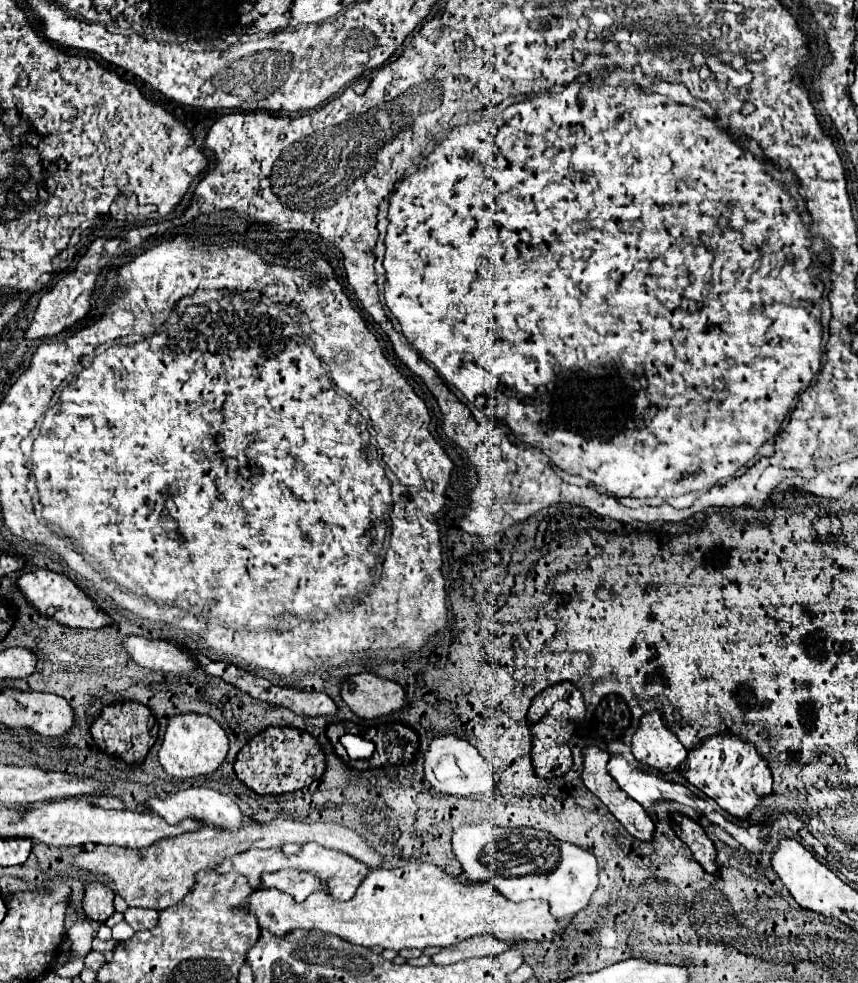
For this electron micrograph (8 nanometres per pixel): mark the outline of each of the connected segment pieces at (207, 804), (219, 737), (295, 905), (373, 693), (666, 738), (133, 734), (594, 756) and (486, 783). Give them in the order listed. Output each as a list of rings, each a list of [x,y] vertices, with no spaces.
[[[188,788],[188,790],[168,794],[168,796],[152,796],[146,800],[146,804],[170,824],[178,824],[182,818],[192,816],[192,818],[200,820],[202,824],[232,830],[232,828],[242,826],[242,822],[246,820],[246,816],[240,812],[240,808],[236,806],[236,802],[232,798],[228,798],[216,790],[210,790],[210,788]]]
[[[188,712],[172,716],[172,720],[168,720],[164,740],[158,750],[158,758],[162,768],[170,776],[192,778],[198,774],[212,774],[224,762],[226,752],[228,752],[228,736],[220,728],[220,724],[216,724],[216,720],[212,720],[210,716]]]
[[[414,862],[396,870],[372,870],[348,902],[332,900],[332,896],[324,892],[314,892],[304,902],[296,902],[276,888],[256,890],[250,896],[248,912],[258,918],[260,928],[276,936],[284,936],[296,928],[314,928],[352,944],[382,946],[396,952],[402,948],[424,950],[428,946],[454,946],[460,940],[480,934],[492,934],[510,942],[518,938],[552,940],[564,934],[568,926],[566,920],[556,920],[550,914],[546,900],[504,900],[492,884],[482,880],[480,884],[468,884],[462,876],[454,878],[430,862]]]
[[[370,672],[352,676],[340,686],[340,692],[348,708],[360,718],[376,718],[382,714],[398,712],[406,706],[404,690],[400,684]]]
[[[652,710],[640,720],[640,726],[632,736],[632,754],[638,762],[668,774],[684,762],[688,752],[664,724],[662,712]]]
[[[116,702],[102,708],[102,712],[94,718],[90,728],[94,742],[108,754],[120,756],[126,762],[140,764],[158,736],[158,722],[152,716],[152,710],[140,702]]]
[[[586,746],[586,748],[582,748],[582,756],[584,756],[584,770],[582,770],[582,782],[584,782],[584,786],[586,786],[594,796],[598,796],[598,798],[604,802],[604,806],[616,816],[616,820],[618,820],[634,838],[644,840],[644,842],[652,840],[654,822],[650,820],[648,812],[646,812],[634,798],[630,798],[628,794],[624,794],[624,792],[620,790],[620,786],[616,784],[616,780],[612,780],[612,776],[610,776],[608,770],[606,770],[606,764],[608,764],[608,760],[610,760],[610,754],[604,752],[604,750],[600,750],[598,746]]]
[[[452,734],[438,736],[430,742],[428,752],[424,754],[424,772],[426,780],[434,790],[450,796],[490,794],[494,790],[494,768],[480,756],[480,752],[470,742],[460,740]]]

